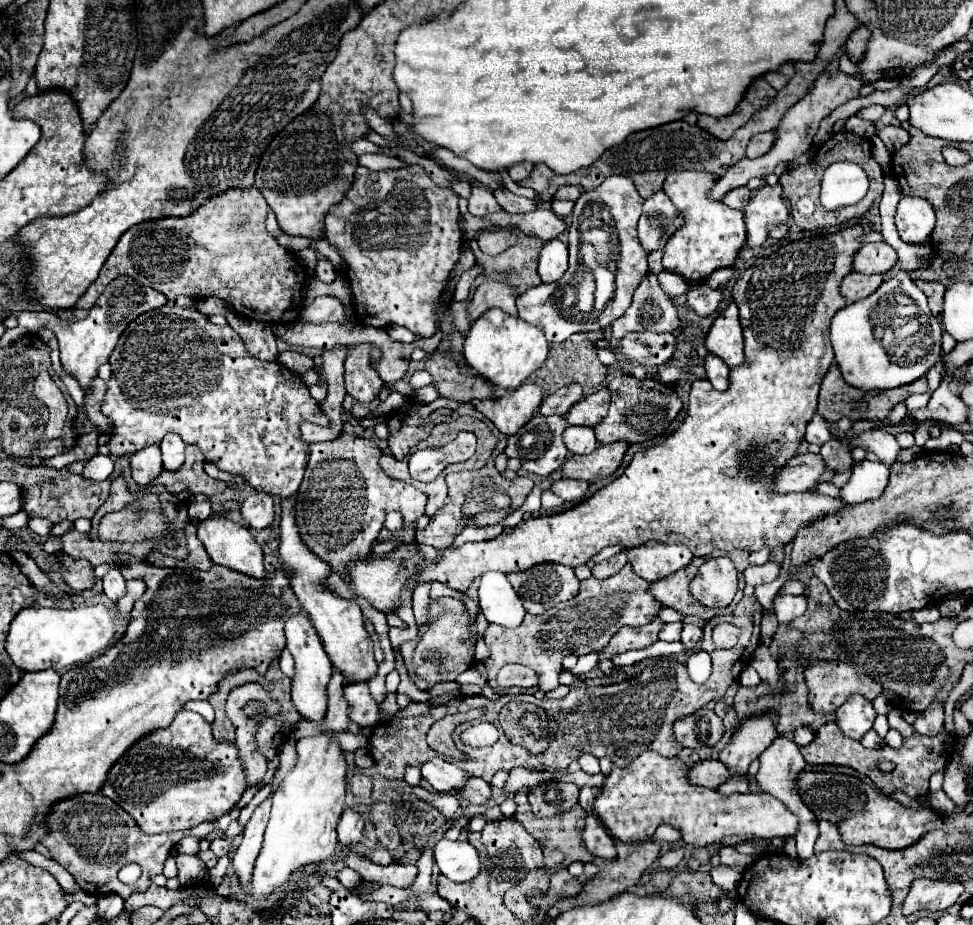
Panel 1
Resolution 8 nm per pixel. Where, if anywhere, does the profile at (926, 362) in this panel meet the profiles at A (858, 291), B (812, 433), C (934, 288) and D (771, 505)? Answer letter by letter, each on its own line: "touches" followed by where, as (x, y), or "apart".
A: touches (868, 295)
B: apart
C: touches (927, 302)
D: touches (829, 332)

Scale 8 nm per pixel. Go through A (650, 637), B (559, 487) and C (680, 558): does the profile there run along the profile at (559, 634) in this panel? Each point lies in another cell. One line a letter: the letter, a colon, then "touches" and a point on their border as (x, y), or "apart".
A: touches (629, 625)
B: apart
C: touches (636, 573)

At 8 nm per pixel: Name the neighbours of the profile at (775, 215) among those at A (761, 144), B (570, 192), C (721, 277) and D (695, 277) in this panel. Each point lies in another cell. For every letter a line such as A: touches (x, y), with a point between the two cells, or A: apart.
A: apart
B: apart
C: apart
D: touches (745, 228)

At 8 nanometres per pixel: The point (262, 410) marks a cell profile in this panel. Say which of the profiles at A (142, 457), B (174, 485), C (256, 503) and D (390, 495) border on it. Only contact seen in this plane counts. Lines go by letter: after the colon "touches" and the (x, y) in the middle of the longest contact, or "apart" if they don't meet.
A: touches (144, 447)
B: touches (198, 448)
C: touches (263, 492)
D: touches (304, 469)

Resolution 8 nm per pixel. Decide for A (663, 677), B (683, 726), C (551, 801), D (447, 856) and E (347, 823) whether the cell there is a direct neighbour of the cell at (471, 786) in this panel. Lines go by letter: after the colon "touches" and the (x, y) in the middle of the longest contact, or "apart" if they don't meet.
A: touches (480, 778)
B: apart
C: apart
D: apart
E: apart

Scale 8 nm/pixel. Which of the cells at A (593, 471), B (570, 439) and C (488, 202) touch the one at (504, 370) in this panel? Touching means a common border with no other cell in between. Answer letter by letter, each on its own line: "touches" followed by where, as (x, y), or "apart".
A: apart
B: apart
C: apart

